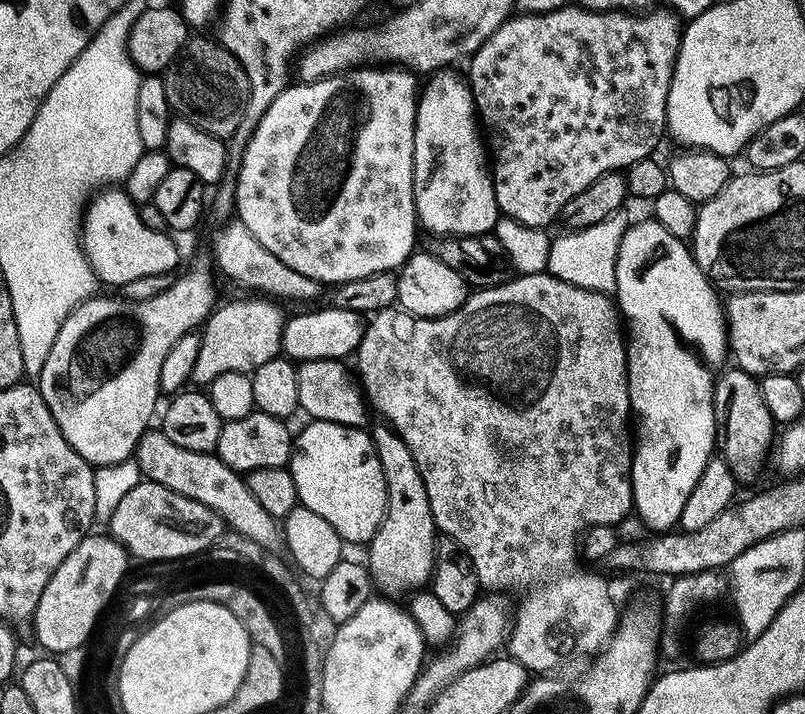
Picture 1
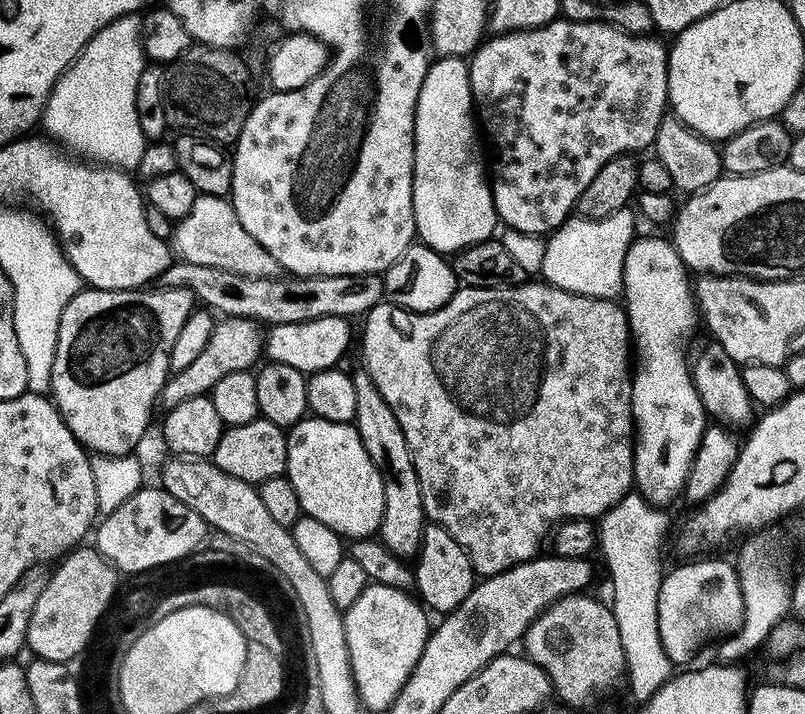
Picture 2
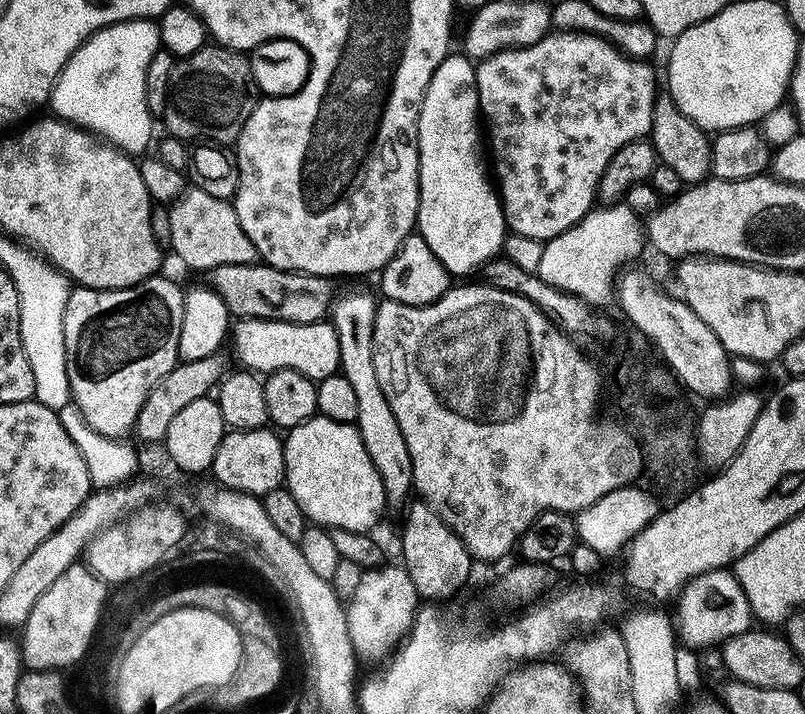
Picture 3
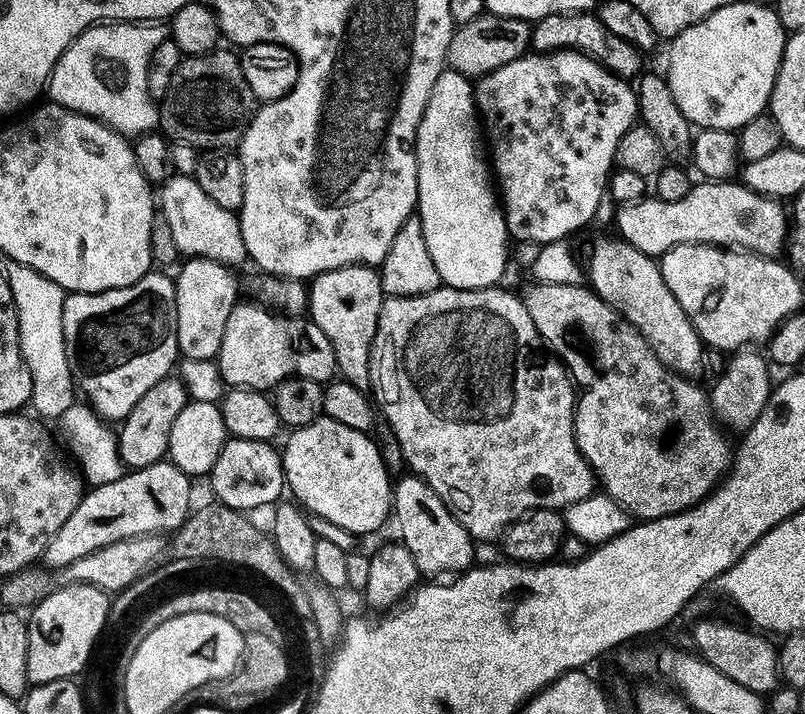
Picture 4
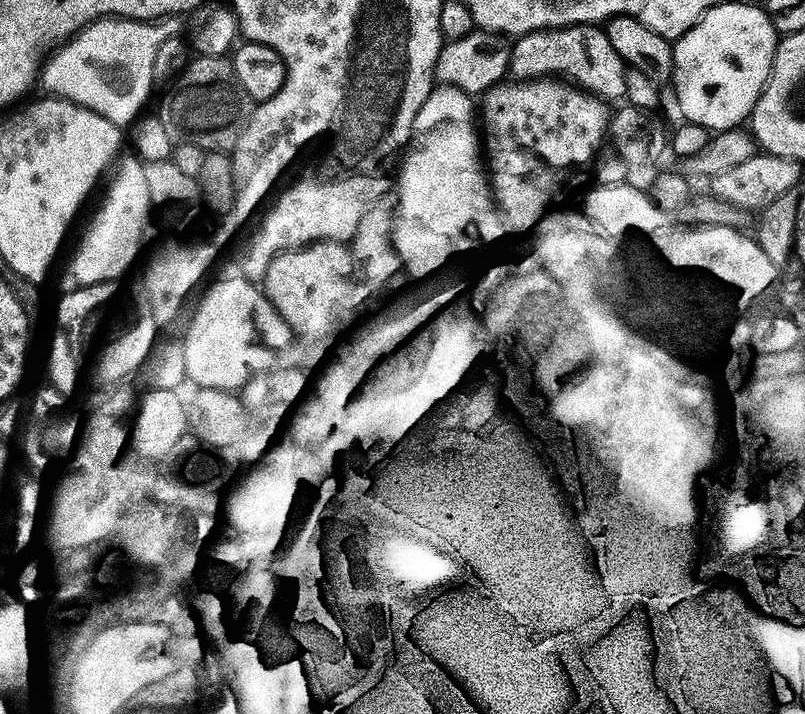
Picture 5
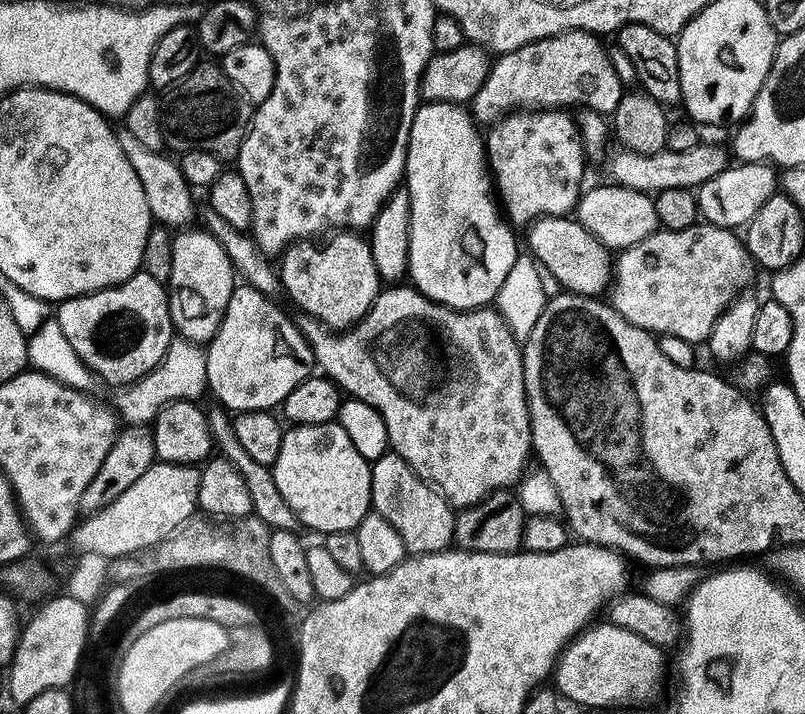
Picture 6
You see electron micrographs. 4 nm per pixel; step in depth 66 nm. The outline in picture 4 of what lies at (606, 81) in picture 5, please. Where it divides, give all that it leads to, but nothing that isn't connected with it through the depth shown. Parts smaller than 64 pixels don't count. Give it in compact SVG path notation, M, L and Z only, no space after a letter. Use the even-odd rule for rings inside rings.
M591 11L563 12L550 14L546 18L535 21L532 29L532 48L537 52L559 52L561 48L574 48L577 52L585 52L592 59L604 65L610 72L625 78L634 78L641 75L641 49L636 48L626 38L620 38L611 30L606 30L602 22Z

